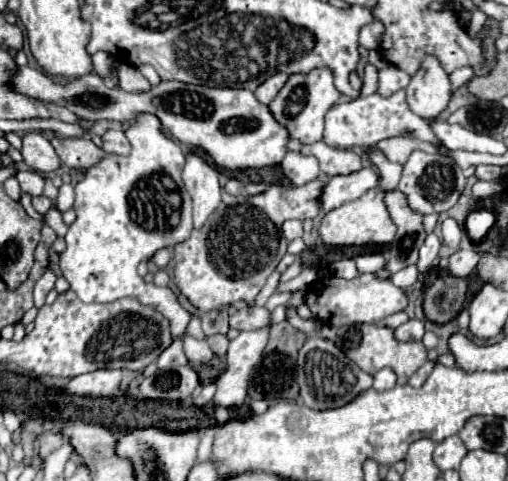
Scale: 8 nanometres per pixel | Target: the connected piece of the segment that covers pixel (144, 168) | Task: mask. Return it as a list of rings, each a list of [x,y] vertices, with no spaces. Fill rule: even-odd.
[[[139,113],[135,117],[135,121],[127,127],[125,135],[131,143],[131,153],[125,157],[121,157],[121,155],[105,157],[101,163],[87,169],[85,177],[75,185],[77,197],[75,197],[73,209],[77,211],[77,219],[65,235],[67,247],[61,253],[61,271],[65,273],[65,279],[69,281],[71,289],[85,303],[109,303],[109,301],[117,301],[121,297],[137,297],[141,303],[153,305],[159,313],[163,313],[169,319],[173,337],[179,337],[183,341],[187,359],[193,365],[205,365],[211,361],[213,351],[205,339],[199,341],[199,339],[187,337],[185,327],[187,327],[191,315],[179,305],[175,293],[169,293],[169,289],[145,283],[143,277],[139,277],[139,273],[137,273],[137,265],[141,261],[151,259],[155,255],[155,251],[159,251],[163,247],[175,247],[177,243],[189,239],[189,233],[193,229],[191,197],[181,179],[181,171],[185,165],[183,149],[179,147],[177,141],[173,141],[163,131],[159,117],[153,117],[151,113]]]

